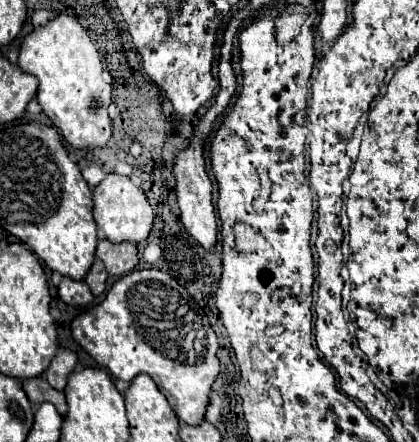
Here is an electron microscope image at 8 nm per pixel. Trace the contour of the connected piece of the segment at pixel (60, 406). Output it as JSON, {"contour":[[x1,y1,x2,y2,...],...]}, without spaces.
{"contour":[[44,377,22,381,22,389,26,391,30,403,40,405,40,403,46,403,46,401,48,401,48,403,52,403,52,405,56,407,56,411,58,411,60,415,68,413,68,405,66,405,64,393,52,389,52,387,48,385,48,381,44,381]]}

